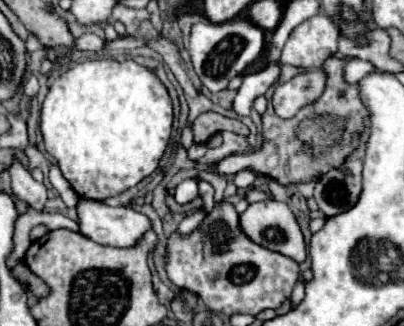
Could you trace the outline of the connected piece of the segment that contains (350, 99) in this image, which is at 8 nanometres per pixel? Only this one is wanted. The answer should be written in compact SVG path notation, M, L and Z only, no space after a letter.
M330 56L322 64L322 72L326 74L326 88L324 88L322 96L314 104L304 106L304 110L296 116L296 124L298 124L298 120L304 120L304 118L310 118L310 116L316 116L316 114L324 114L324 112L338 114L342 118L348 118L346 132L342 136L342 144L348 144L354 134L360 134L364 130L364 118L368 118L368 110L366 110L366 106L362 106L362 100L358 98L358 84L348 84L344 80L344 64L346 62L340 60L340 58L336 58L336 56Z

